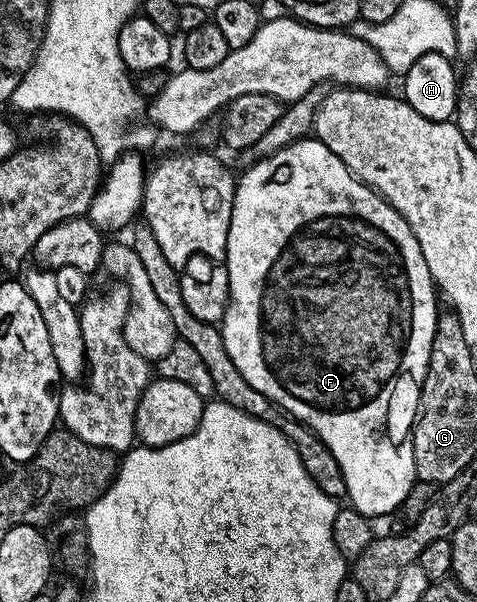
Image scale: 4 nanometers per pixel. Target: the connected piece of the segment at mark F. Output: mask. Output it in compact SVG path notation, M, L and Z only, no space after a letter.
M317 139L297 141L263 161L253 162L249 168L243 177L237 178L234 186L232 223L228 227L224 264L230 284L230 305L220 326L224 347L228 347L228 355L232 355L236 371L244 375L249 385L256 387L256 391L278 404L279 409L303 421L312 432L320 435L320 439L324 439L328 451L336 455L340 471L344 471L346 497L352 508L371 519L386 517L404 503L409 489L416 482L412 459L414 423L418 416L418 401L422 398L426 368L430 362L432 339L440 316L440 297L428 271L428 263L424 263L420 243L416 243L416 235L412 235L406 220L375 189L355 177L354 172L324 142Z

